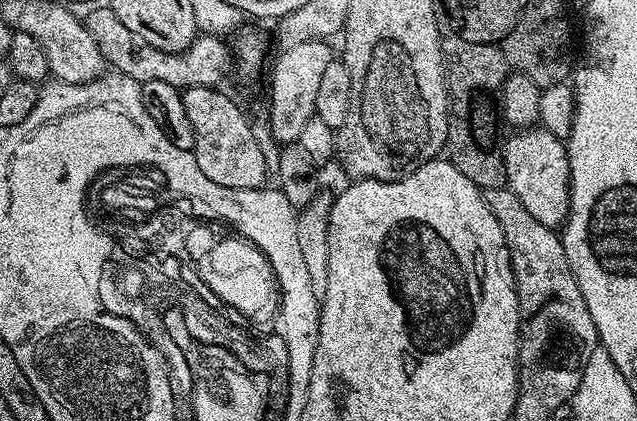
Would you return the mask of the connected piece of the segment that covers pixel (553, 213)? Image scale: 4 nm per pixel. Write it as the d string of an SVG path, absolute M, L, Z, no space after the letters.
M541 125L518 130L504 140L505 181L510 191L523 201L527 213L547 225L560 229L569 215L569 149L564 138L546 131Z

